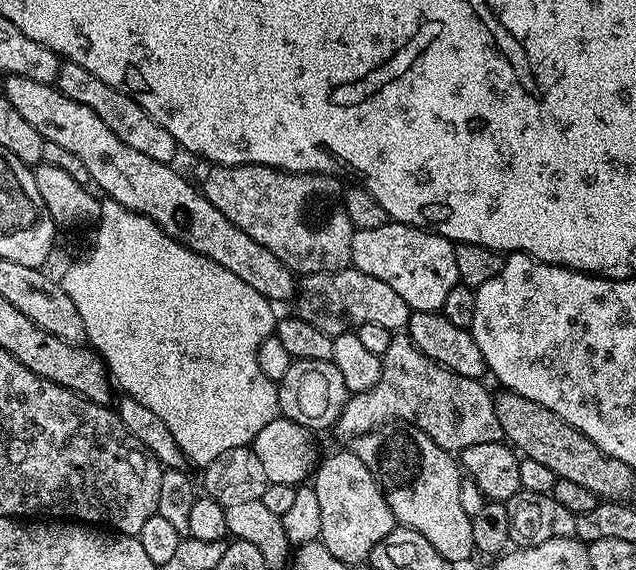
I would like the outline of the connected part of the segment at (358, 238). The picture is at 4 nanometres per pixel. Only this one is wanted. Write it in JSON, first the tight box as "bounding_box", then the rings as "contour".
{"bounding_box":[350,222,459,312],"contour":[[[387,222],[375,228],[360,228],[352,238],[350,262],[364,274],[388,282],[404,302],[415,312],[437,312],[444,306],[444,298],[459,284],[456,270],[455,243],[425,228]]]}

